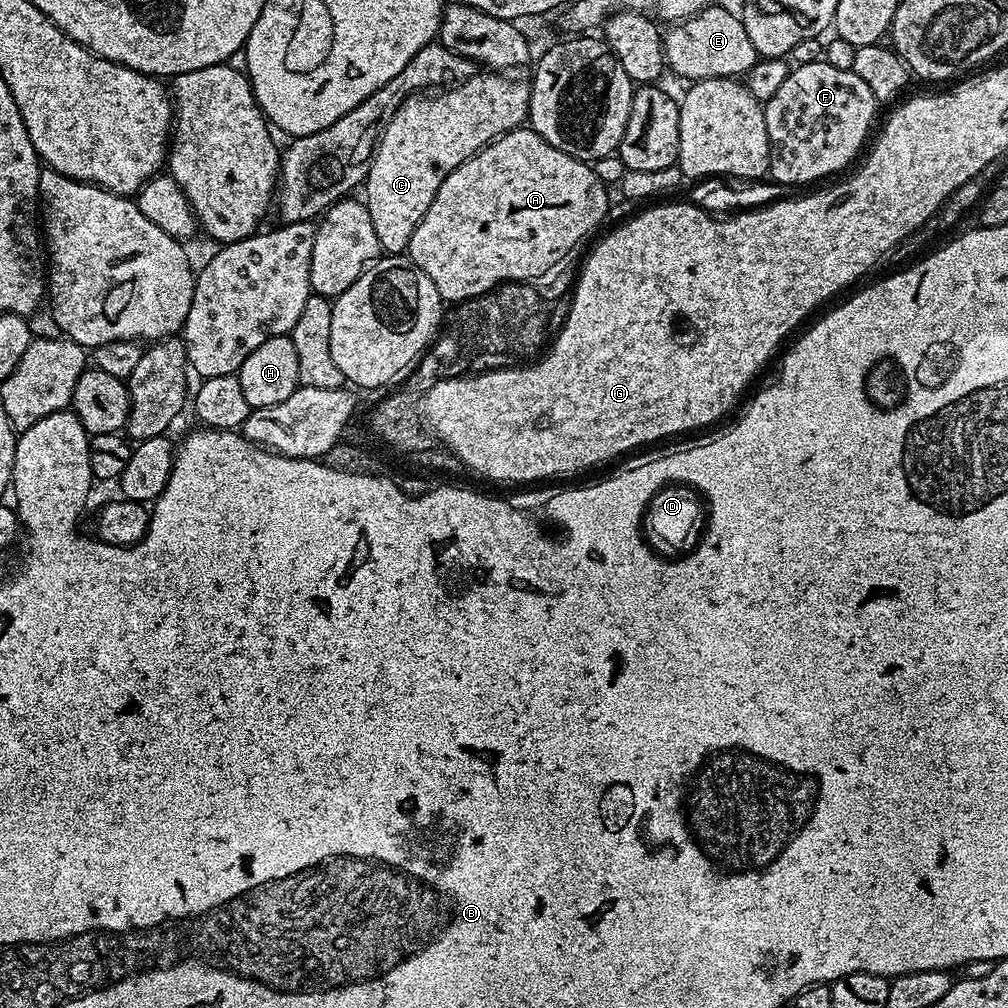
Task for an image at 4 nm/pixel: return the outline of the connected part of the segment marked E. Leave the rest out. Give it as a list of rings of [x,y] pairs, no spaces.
[[[710,4],[689,20],[681,20],[680,23],[671,25],[667,31],[662,36],[667,71],[681,76],[687,82],[719,76],[740,78],[752,69],[758,59],[754,42],[750,42],[750,34],[746,34],[743,19],[737,13],[735,16],[728,8]]]

